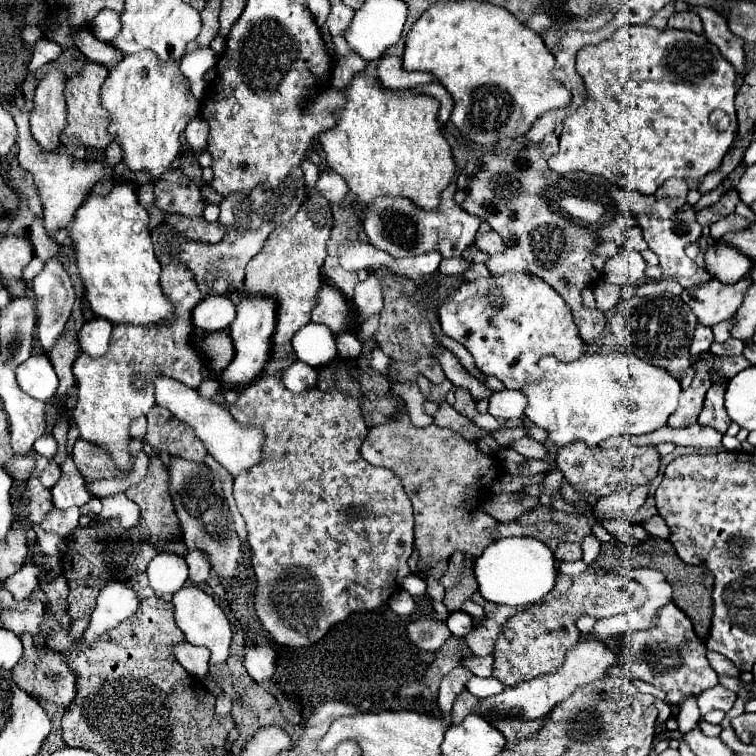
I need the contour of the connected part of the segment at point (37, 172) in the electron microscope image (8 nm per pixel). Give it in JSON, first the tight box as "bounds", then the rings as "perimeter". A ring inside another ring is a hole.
{"bounds":[11,101,113,237],"perimeter":[[[11,101],[11,115],[17,123],[17,145],[19,145],[19,165],[23,169],[29,169],[35,177],[35,185],[39,189],[39,197],[43,201],[43,215],[45,215],[45,230],[51,237],[57,233],[59,229],[65,229],[69,225],[69,221],[73,219],[75,211],[81,207],[81,203],[85,201],[87,193],[93,189],[93,185],[97,181],[101,181],[103,177],[113,175],[111,167],[105,167],[99,161],[77,161],[69,155],[41,155],[31,133],[29,133],[29,111],[21,109],[15,101]]]}

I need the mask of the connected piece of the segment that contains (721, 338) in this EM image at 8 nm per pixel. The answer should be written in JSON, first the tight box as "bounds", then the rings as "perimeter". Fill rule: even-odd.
{"bounds":[713,319,733,343],"perimeter":[[[729,319],[729,321],[723,321],[721,325],[715,325],[713,327],[713,335],[715,335],[715,343],[725,343],[731,335],[729,335],[729,329],[731,329],[731,323],[733,323],[733,319]]]}

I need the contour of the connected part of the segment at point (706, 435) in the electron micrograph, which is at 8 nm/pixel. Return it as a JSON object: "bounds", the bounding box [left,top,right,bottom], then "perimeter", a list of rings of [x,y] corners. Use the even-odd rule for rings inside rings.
{"bounds":[601,425,721,449],"perimeter":[[[689,425],[681,429],[661,427],[649,435],[637,437],[611,437],[601,443],[601,447],[619,447],[621,443],[631,443],[637,447],[653,447],[659,443],[673,443],[673,445],[689,445],[689,447],[705,447],[705,449],[721,449],[721,433],[705,425]]]}

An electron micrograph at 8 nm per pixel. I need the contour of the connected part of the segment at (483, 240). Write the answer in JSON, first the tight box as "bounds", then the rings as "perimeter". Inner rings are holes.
{"bounds":[475,231,505,255],"perimeter":[[[485,231],[477,241],[475,241],[475,245],[483,251],[483,253],[487,253],[487,255],[497,255],[497,253],[503,253],[505,251],[505,243],[503,243],[503,239],[499,237],[499,233],[495,233],[495,231]]]}

